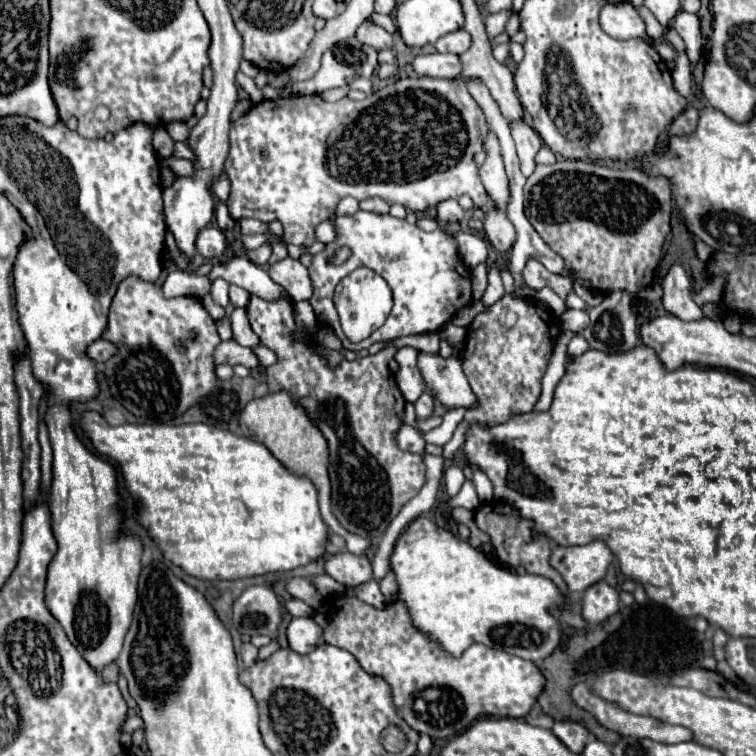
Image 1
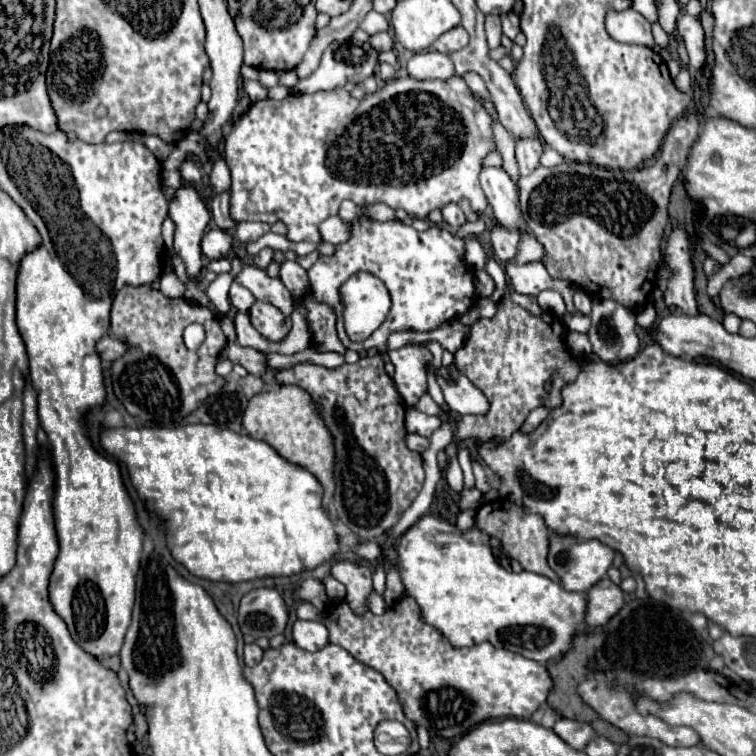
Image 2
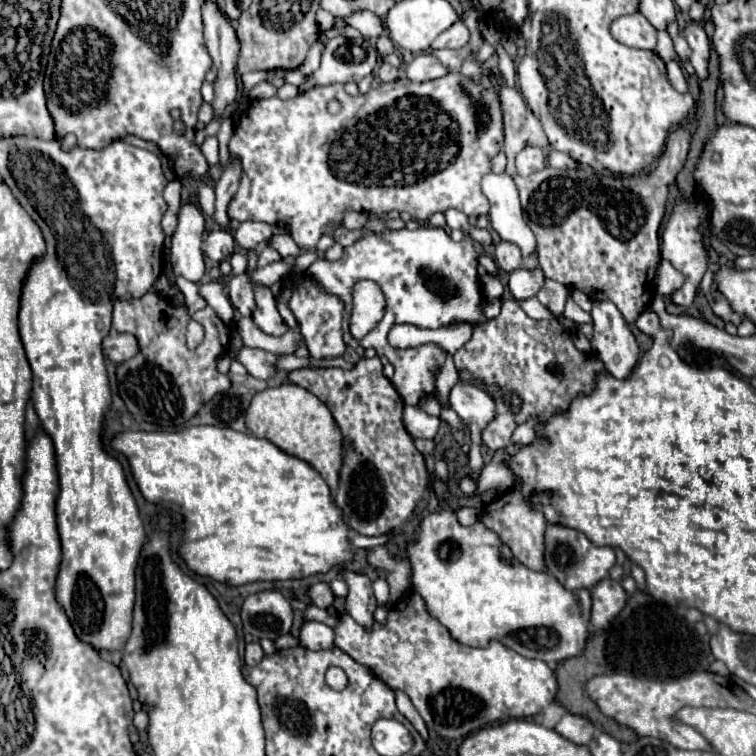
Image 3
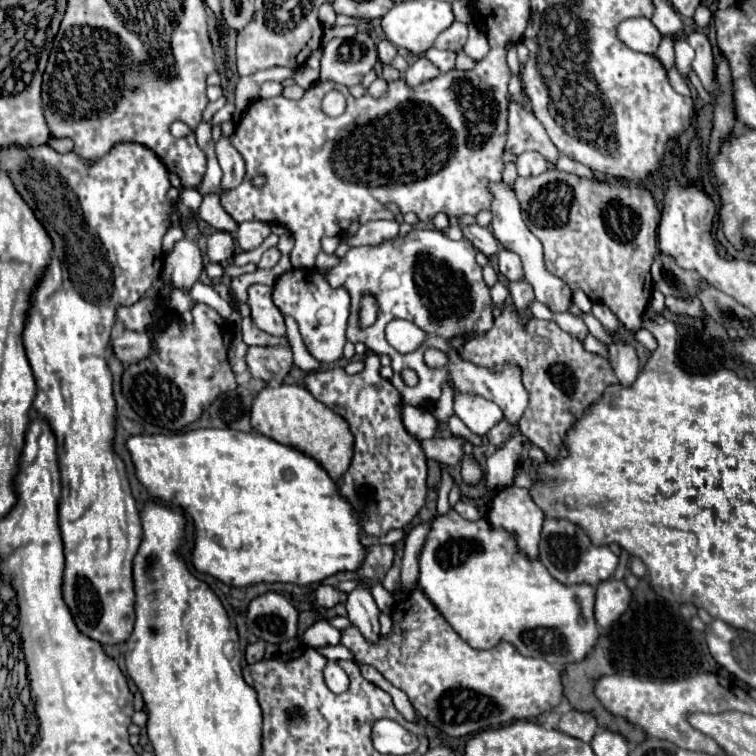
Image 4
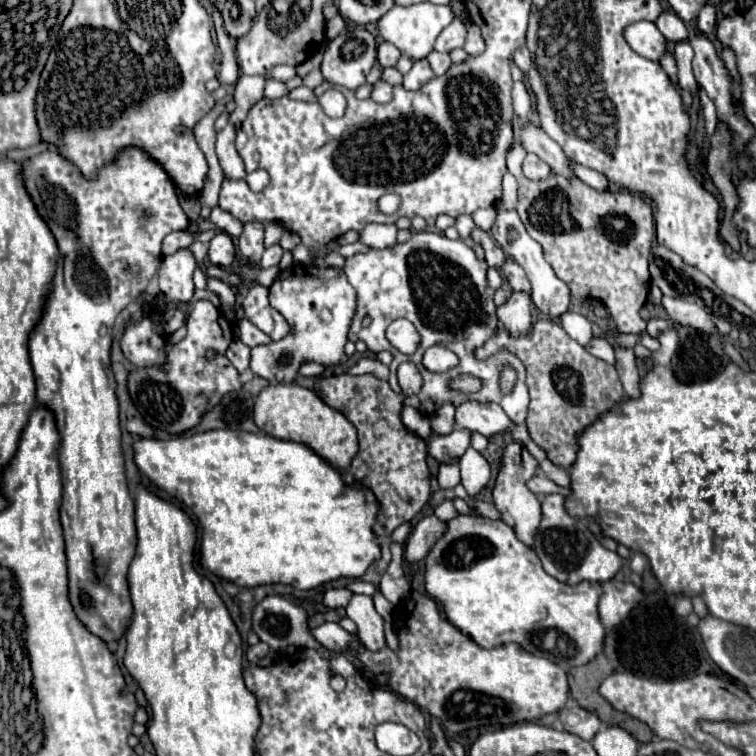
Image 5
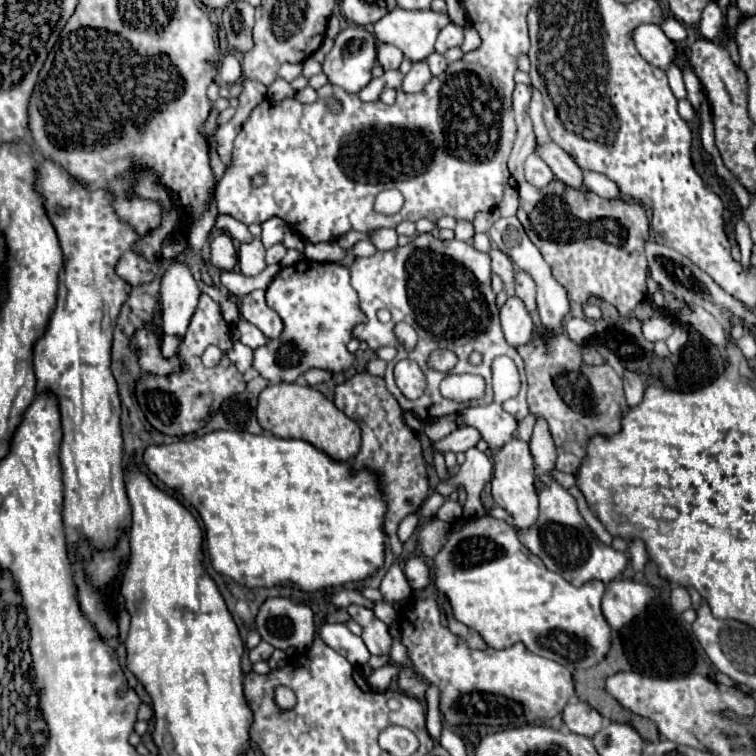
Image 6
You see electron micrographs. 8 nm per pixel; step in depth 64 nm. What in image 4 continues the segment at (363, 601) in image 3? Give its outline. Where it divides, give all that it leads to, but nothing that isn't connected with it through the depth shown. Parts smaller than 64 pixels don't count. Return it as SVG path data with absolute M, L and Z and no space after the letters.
M360 582L346 600L346 610L350 622L366 636L366 640L376 642L380 636L380 624L378 624L378 606L370 594L370 586L366 582Z

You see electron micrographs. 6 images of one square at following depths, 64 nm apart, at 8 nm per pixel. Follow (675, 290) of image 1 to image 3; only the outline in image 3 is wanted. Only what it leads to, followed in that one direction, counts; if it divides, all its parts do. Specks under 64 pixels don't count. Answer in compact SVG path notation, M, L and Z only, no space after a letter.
M678 202L666 222L666 228L662 232L662 258L668 260L678 272L684 272L684 288L680 288L680 292L672 292L670 300L678 306L684 306L684 308L690 308L692 302L694 302L694 292L700 284L700 278L704 276L706 272L706 266L708 266L708 256L706 256L706 250L702 248L702 234L698 232L698 226L700 222L708 216L704 204L700 202Z

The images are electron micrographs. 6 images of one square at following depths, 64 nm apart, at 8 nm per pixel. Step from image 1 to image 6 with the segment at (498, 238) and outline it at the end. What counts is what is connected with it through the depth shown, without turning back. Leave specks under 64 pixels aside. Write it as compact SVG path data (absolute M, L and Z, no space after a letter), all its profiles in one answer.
M516 270L516 296L520 296L528 308L528 312L536 310L536 288L534 288L534 280L522 272Z

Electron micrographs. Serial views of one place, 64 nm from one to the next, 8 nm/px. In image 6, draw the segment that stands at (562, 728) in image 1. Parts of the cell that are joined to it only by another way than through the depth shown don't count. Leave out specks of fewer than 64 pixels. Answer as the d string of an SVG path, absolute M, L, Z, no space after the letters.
M584 702L568 704L562 712L562 720L570 732L592 738L602 728L602 716Z

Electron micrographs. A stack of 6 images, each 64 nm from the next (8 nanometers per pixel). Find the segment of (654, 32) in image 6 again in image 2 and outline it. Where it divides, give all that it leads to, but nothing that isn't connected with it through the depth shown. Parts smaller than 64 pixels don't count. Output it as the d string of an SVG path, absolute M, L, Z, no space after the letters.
M626 8L622 12L610 10L606 14L606 32L618 40L618 42L626 42L626 44L642 44L642 46L654 46L654 38L650 32L650 22L638 14L632 8Z

